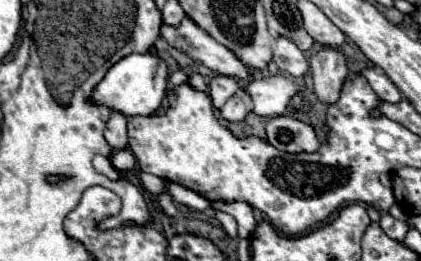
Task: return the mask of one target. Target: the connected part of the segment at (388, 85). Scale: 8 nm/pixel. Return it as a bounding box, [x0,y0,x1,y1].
[362,67,402,103]

